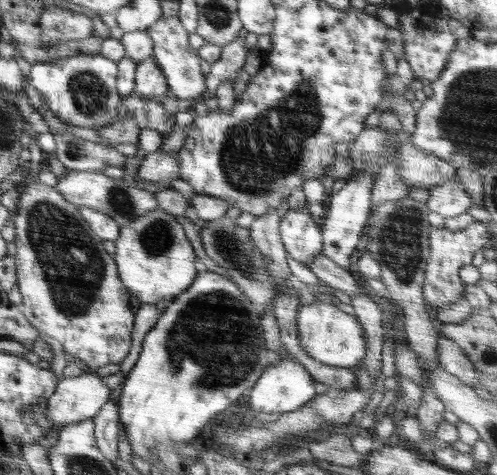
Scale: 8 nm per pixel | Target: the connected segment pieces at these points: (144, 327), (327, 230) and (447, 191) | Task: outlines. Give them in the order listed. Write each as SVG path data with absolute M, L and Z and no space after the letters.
M142 303L140 308L135 312L135 322L132 330L132 346L130 346L128 356L119 364L120 370L122 370L124 374L128 374L134 367L134 364L138 360L146 333L156 325L161 314L162 313L154 304L144 303Z
M363 171L358 175L345 181L344 187L339 192L330 194L330 206L326 218L322 218L321 234L322 249L321 254L330 258L338 266L348 269L352 261L355 260L355 250L358 240L371 213L371 191L373 188L374 174L370 171Z
M446 182L429 189L430 198L425 203L427 208L444 219L455 218L460 214L467 213L473 205L473 199L468 192L464 191L460 182Z

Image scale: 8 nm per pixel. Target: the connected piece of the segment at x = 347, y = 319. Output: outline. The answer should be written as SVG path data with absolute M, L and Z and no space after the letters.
M318 302L297 310L298 338L308 356L319 363L332 367L349 368L356 366L365 357L367 351L366 339L362 337L364 327L356 316L351 316L338 310L333 304Z

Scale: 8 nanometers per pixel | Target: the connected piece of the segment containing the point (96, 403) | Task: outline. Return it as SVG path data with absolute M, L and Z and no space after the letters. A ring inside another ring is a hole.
M95 371L64 377L48 398L46 417L54 422L54 426L93 419L108 402L111 392Z

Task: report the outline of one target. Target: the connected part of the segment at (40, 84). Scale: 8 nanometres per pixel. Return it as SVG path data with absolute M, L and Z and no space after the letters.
M94 53L33 64L28 79L60 122L98 129L118 119L118 106L122 96L116 88L117 76L117 62L100 53Z

